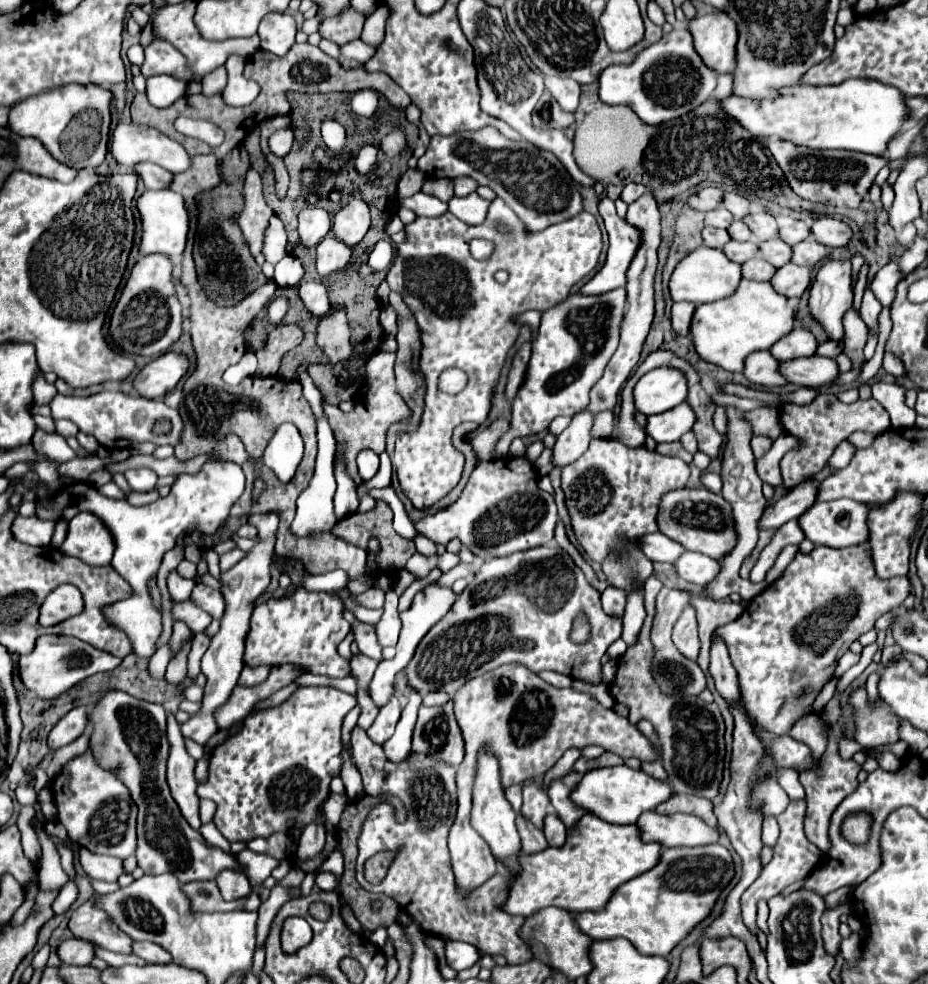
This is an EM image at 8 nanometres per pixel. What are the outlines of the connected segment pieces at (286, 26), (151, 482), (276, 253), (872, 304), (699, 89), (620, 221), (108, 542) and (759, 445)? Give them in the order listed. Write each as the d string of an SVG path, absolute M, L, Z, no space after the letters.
M272 12L262 20L258 28L258 36L262 40L260 44L262 50L268 50L276 56L284 56L290 50L290 46L294 44L296 22L290 14Z
M148 468L128 470L124 476L126 476L130 488L132 488L132 490L138 490L138 492L148 492L148 490L152 490L152 488L156 486L156 480L158 480L156 472L148 470Z
M278 216L270 218L270 226L266 230L262 252L266 256L266 262L272 262L272 264L280 262L286 256L286 230Z
M866 290L866 292L864 292L864 298L862 298L860 314L862 314L862 320L866 322L866 326L870 328L870 332L872 332L876 338L878 338L878 332L880 332L880 328L878 328L880 310L882 310L882 306L880 306L880 302L876 300L876 296L874 296L870 290Z
M686 26L664 34L656 44L644 48L630 64L608 66L600 76L600 100L606 104L630 106L646 124L662 124L688 114L706 102L716 88L716 72L708 68L694 50Z
M610 198L600 200L598 208L610 236L610 248L608 248L608 258L604 268L580 290L582 294L588 296L606 294L608 290L626 286L626 270L630 268L634 254L642 244L640 230L616 214L614 202Z
M80 512L70 520L68 536L60 550L68 556L82 558L92 566L106 566L114 554L114 536L102 520L90 512Z
M753 436L751 439L751 448L755 458L762 457L771 448L772 441L768 437Z

